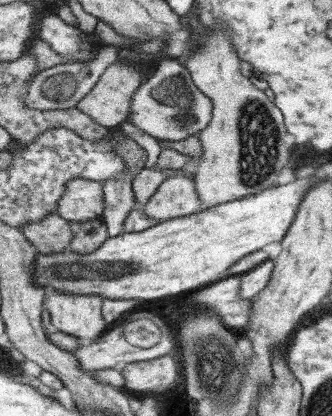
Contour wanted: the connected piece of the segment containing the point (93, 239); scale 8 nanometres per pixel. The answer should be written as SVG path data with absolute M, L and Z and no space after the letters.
M100 217L83 222L71 222L70 226L73 234L68 249L74 253L93 252L108 237L107 229Z

